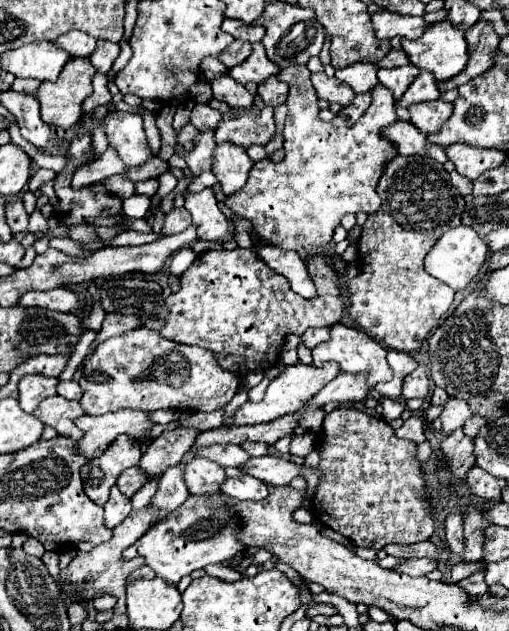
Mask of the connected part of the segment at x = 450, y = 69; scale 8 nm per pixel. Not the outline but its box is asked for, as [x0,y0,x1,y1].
[401,21,469,81]

